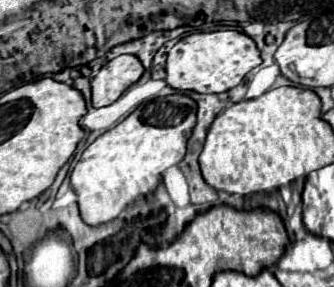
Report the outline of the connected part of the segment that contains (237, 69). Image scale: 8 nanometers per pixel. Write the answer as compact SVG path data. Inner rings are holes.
M234 29L212 31L212 33L192 33L180 39L170 51L166 61L166 83L176 91L196 91L196 93L224 93L236 87L246 73L262 63L256 43Z

